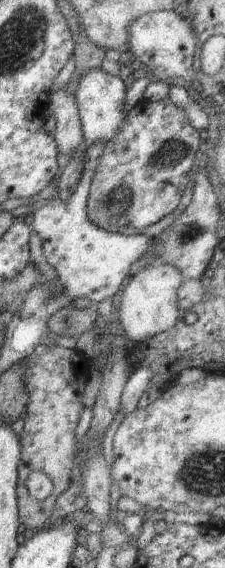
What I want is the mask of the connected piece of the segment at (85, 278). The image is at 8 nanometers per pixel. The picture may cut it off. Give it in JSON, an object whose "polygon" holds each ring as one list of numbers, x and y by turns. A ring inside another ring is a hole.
{"polygon":[[101,139,92,142,85,153,83,169,78,179,76,190,69,196,67,201,60,199,50,199,48,202,40,202,35,207,35,212,29,216,30,228,36,230,42,241,43,254,45,260,56,270,58,280,63,286,64,292,71,298,88,298,93,304,102,303,105,299,112,299,120,289,125,286,126,278,129,276,130,268,136,260,140,259,150,248,152,240,146,235,124,235,121,233,111,233,94,226,87,217,87,198,91,182,101,161,105,142]]}

